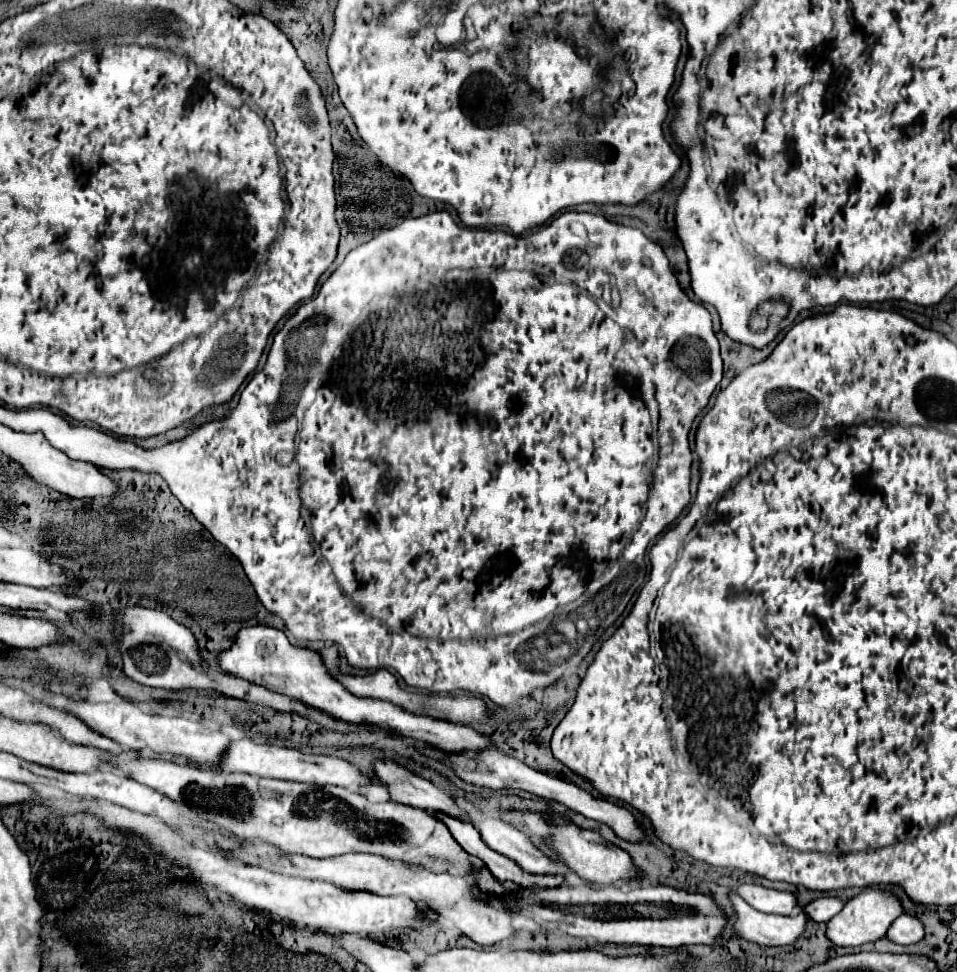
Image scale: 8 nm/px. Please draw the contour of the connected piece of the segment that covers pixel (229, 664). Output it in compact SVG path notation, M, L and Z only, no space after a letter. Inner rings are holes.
M259 624L259 626L241 628L233 638L231 648L221 650L217 654L217 664L225 674L231 674L231 676L247 680L251 684L263 686L271 692L285 694L293 700L299 700L313 708L319 708L319 710L335 716L337 720L343 720L349 724L375 724L375 726L387 728L395 734L429 742L449 754L453 754L453 752L483 752L483 750L495 748L491 738L483 732L477 732L475 728L451 724L451 722L443 722L443 720L433 720L427 716L415 716L409 712L401 712L401 708L395 708L393 704L383 704L381 700L361 700L357 696L347 694L347 690L343 690L343 686L335 678L327 676L317 652L291 644L281 630L271 628L271 626Z

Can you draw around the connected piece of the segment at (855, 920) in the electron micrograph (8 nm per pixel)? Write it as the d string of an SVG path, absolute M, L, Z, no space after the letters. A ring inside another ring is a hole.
M867 886L861 890L861 894L851 898L835 918L831 918L827 922L827 938L835 946L861 946L867 942L875 942L875 940L887 936L889 926L903 912L905 912L903 904L893 890L879 888L879 886Z

